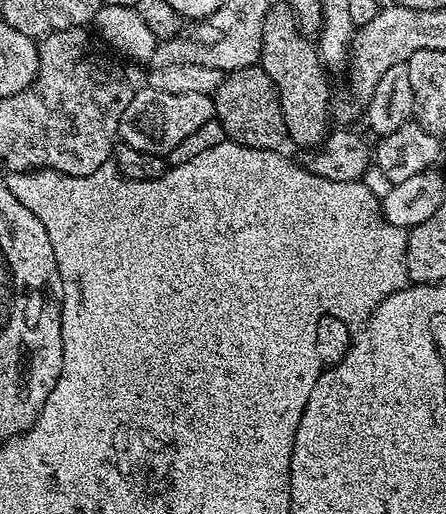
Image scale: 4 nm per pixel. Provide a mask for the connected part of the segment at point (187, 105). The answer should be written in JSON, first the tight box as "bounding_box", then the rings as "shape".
{"bounding_box":[118,86,215,157],"shape":[[[148,86],[139,87],[135,91],[132,102],[128,102],[128,110],[120,118],[118,139],[121,143],[132,146],[132,150],[144,150],[148,154],[169,157],[176,145],[184,142],[188,134],[192,134],[204,122],[215,119],[214,97],[204,94],[164,94],[160,90],[152,90]]]}

